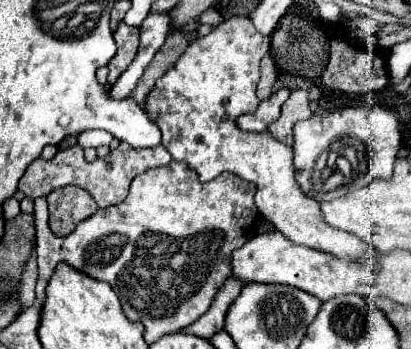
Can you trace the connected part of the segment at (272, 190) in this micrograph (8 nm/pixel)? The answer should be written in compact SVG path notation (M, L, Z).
M231 16L229 20L223 20L207 36L195 40L179 56L179 60L173 64L173 68L169 68L157 80L155 88L149 92L149 96L145 100L143 110L161 128L163 146L171 152L171 156L175 160L187 162L191 168L195 168L201 182L209 182L225 170L233 172L233 174L241 176L243 180L253 182L257 186L255 204L257 204L259 212L263 216L267 216L267 220L271 220L271 224L275 224L275 228L279 232L283 232L283 236L287 236L291 242L339 256L343 260L367 260L371 256L373 248L365 240L359 240L357 236L351 236L343 230L335 230L329 224L325 224L321 220L319 202L311 200L299 188L295 174L293 174L293 148L279 144L267 132L249 134L249 132L241 132L235 126L235 120L241 114L255 112L255 108L259 106L259 100L255 96L255 88L257 88L257 80L259 80L259 62L269 52L269 44L271 44L271 38L259 34L249 18Z

